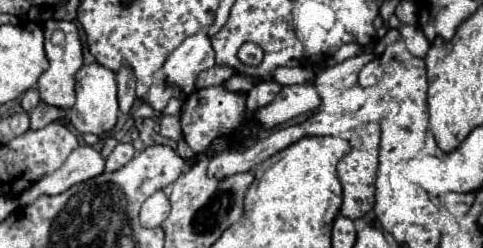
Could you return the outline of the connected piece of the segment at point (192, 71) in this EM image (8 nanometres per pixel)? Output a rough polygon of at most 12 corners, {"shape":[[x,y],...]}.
{"shape":[[206,29],[186,37],[166,59],[170,83],[186,95],[202,69],[214,67]]}

